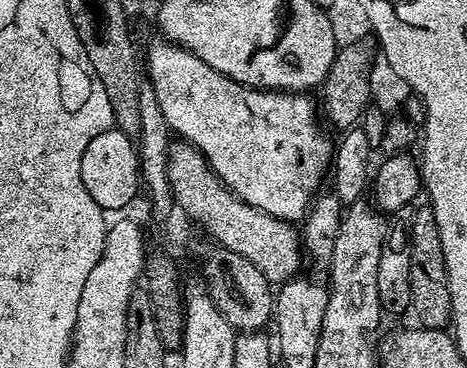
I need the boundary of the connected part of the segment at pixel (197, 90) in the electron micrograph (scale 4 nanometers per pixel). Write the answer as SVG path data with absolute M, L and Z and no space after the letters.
M162 38L147 48L145 76L150 80L157 106L170 131L180 141L193 145L209 162L221 182L237 198L278 220L302 221L311 201L324 187L329 176L333 140L323 133L315 104L301 92L267 92L264 88L246 88L225 74L205 66L197 54Z

